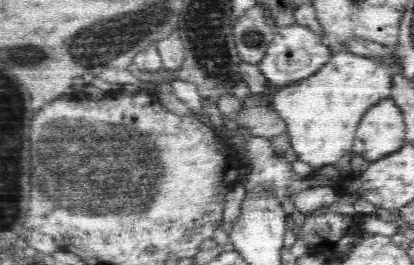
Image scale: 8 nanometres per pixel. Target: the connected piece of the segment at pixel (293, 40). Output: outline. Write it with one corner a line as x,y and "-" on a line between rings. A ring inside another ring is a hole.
294,23
290,27
280,28
280,31
277,31
276,37
270,43
265,57
258,66
267,83
272,83
274,86
289,86
314,76
314,73
326,65
333,55
334,52
328,45
324,45
320,35
304,25

